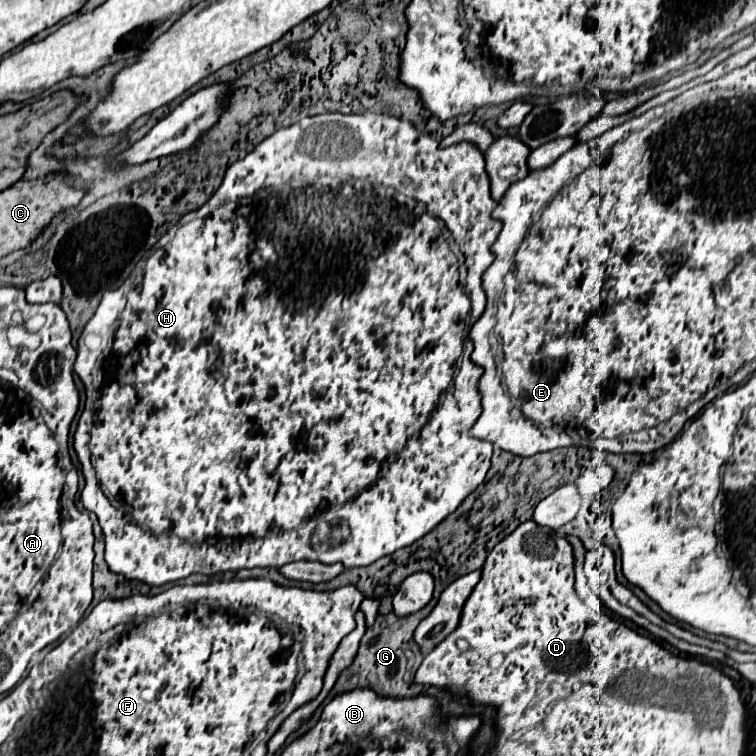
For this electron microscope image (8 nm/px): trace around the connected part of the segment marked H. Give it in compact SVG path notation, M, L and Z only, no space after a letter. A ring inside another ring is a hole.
M389 114L307 116L289 128L277 130L273 136L257 144L245 158L231 164L219 190L205 206L199 208L199 216L179 226L175 238L149 256L141 282L131 290L133 278L129 278L117 290L103 294L95 316L87 322L79 338L73 370L87 388L95 388L95 398L99 400L95 420L89 418L87 422L81 414L75 430L73 446L85 476L85 488L81 490L79 500L85 510L97 514L105 536L105 562L109 570L123 574L127 580L163 586L195 572L217 574L241 568L281 568L297 560L317 560L323 564L341 562L345 568L369 566L375 560L423 538L453 510L457 510L457 506L483 482L493 454L491 442L469 436L469 428L481 416L477 382L483 370L469 360L473 344L469 338L463 340L465 318L469 312L475 322L485 308L481 274L487 270L489 262L493 262L491 244L501 232L501 222L491 218L493 208L495 200L489 192L485 154L477 146L461 142L457 146L439 148L435 138L417 132L411 122L403 122ZM443 228L451 232L455 244L465 256L467 279L464 290L459 286L457 256L449 248ZM91 370L99 372L97 382L101 386L91 386Z

